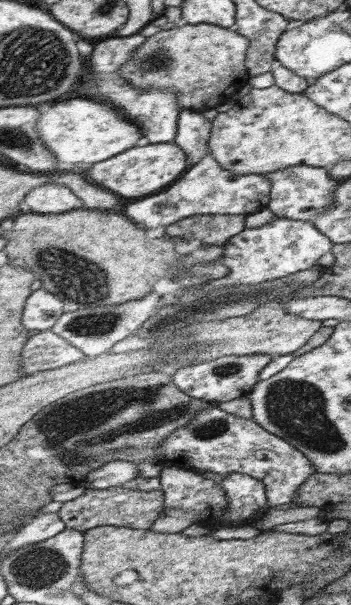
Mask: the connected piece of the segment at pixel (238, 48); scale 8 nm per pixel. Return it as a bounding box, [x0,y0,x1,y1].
[118,23,250,110]

